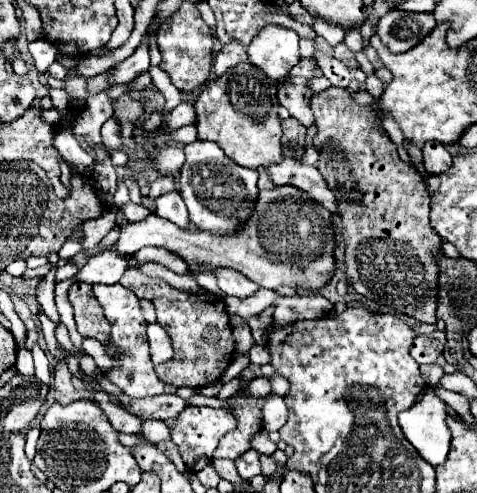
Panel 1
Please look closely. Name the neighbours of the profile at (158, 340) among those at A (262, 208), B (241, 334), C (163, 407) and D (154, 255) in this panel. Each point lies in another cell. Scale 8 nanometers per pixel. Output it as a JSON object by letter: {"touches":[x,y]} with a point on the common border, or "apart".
{"A":"apart","B":"apart","C":"apart","D":"apart"}

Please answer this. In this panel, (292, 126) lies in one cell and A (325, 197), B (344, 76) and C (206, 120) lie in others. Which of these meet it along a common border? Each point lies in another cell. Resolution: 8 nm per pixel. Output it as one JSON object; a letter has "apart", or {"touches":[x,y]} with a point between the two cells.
{"A":{"touches":[292,157]},"B":"apart","C":{"touches":[281,139]}}

